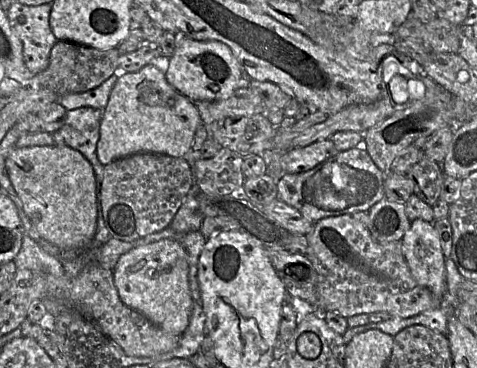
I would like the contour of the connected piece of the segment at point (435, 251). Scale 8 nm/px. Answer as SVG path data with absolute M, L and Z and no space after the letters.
M423 219L411 221L402 238L402 248L414 279L429 289L441 305L446 295L445 257L433 222Z

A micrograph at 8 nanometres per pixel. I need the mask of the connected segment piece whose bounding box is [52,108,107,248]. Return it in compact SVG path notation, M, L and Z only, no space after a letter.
M78 108L68 111L65 123L53 133L55 146L65 146L79 151L92 165L96 179L97 192L97 229L90 248L100 247L106 237L106 226L100 203L100 190L105 166L97 157L97 143L100 137L100 125L103 110Z

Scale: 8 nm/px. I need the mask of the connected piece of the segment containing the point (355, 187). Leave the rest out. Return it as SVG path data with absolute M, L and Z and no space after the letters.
M365 146L339 152L313 169L284 174L277 182L278 198L296 208L311 222L354 212L368 212L385 197L383 173L369 156Z

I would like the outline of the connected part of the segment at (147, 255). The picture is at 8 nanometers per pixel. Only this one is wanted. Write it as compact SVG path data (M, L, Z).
M161 239L131 249L119 258L113 280L123 304L144 315L164 332L181 336L187 329L193 299L187 254L179 242Z

